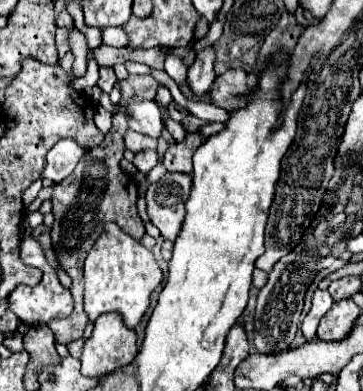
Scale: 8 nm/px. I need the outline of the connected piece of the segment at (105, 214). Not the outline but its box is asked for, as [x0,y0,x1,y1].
[48,111,144,345]

